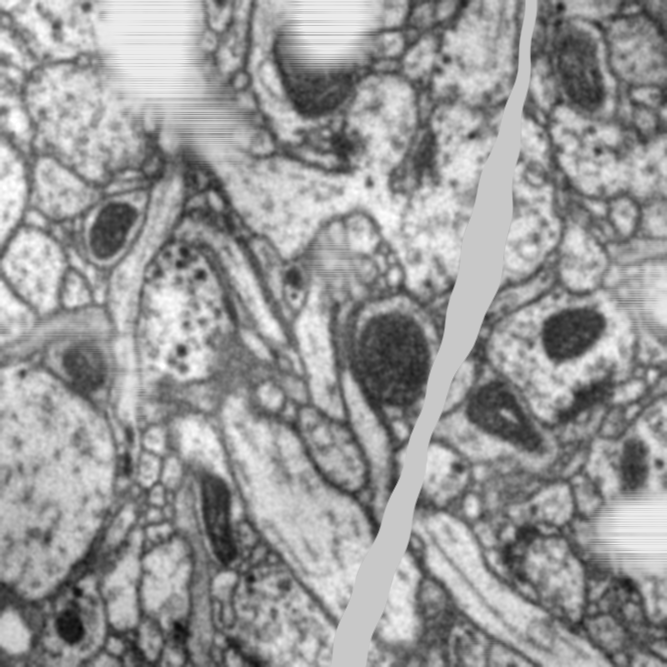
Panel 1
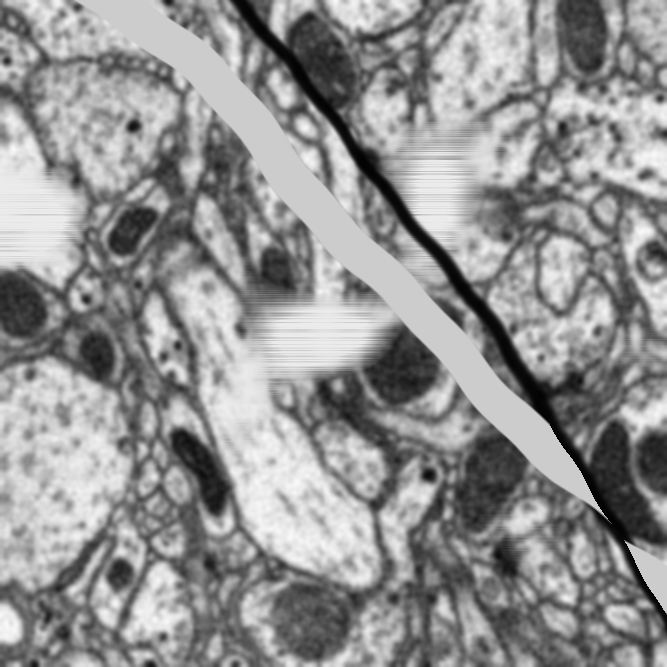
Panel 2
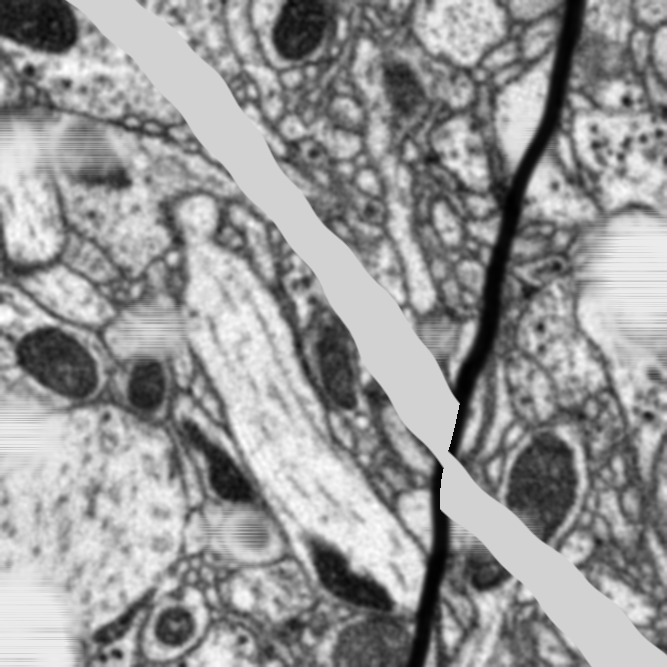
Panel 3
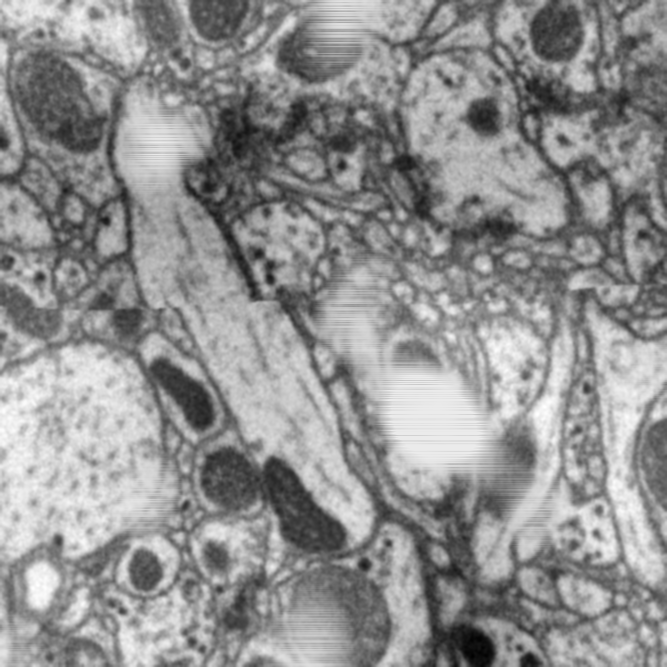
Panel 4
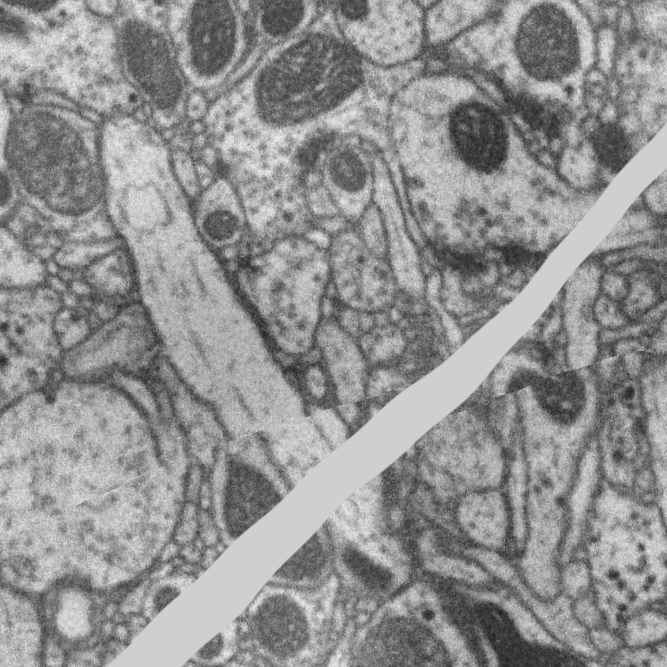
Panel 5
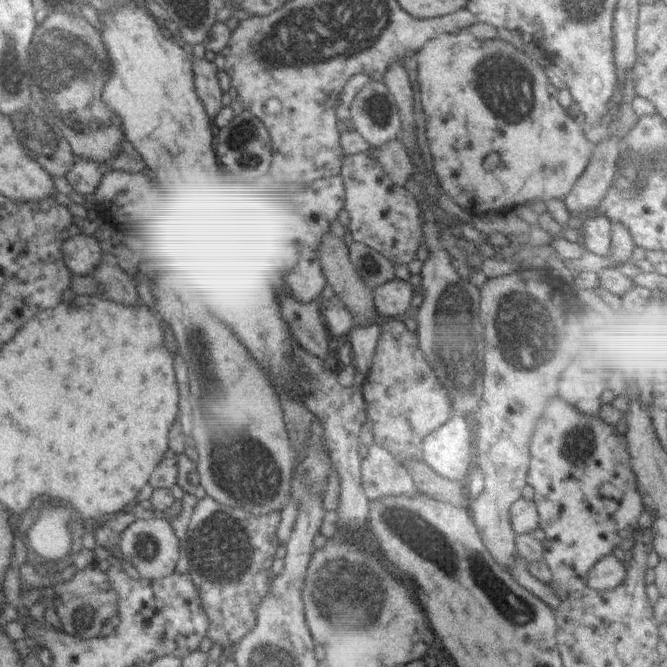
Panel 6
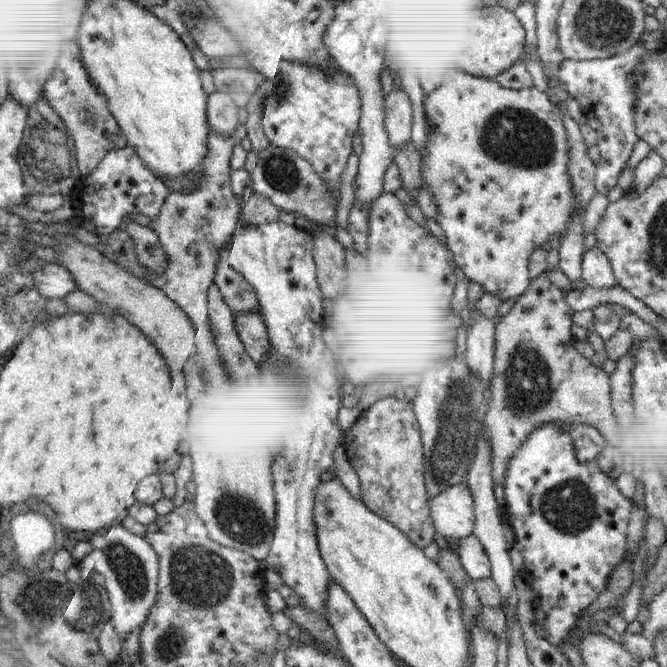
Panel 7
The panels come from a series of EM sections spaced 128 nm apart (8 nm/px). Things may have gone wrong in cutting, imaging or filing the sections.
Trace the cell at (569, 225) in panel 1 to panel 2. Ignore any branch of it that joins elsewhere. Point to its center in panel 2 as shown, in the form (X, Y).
(564, 263)

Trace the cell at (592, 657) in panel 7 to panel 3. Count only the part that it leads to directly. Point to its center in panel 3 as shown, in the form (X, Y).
(635, 608)

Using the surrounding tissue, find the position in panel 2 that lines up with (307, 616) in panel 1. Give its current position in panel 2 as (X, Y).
(316, 618)

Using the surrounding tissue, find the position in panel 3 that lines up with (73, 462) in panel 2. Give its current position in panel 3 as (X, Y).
(118, 519)

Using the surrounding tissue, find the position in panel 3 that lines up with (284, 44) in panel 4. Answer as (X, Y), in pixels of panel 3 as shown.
(367, 63)

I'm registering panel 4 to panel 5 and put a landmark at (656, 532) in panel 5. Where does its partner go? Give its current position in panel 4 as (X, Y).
(607, 507)

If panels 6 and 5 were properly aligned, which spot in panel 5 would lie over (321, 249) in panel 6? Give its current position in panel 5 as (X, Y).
(306, 310)

